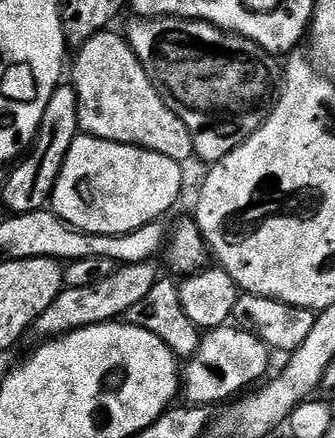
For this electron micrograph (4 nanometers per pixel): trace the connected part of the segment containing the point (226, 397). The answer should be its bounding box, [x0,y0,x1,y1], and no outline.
[182,326,270,406]

